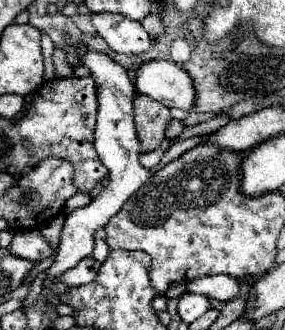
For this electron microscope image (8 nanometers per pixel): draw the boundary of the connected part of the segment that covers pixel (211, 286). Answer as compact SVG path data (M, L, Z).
M212 275L212 277L198 277L186 283L188 293L202 293L210 299L218 301L232 301L238 295L238 281L230 279L230 275Z

